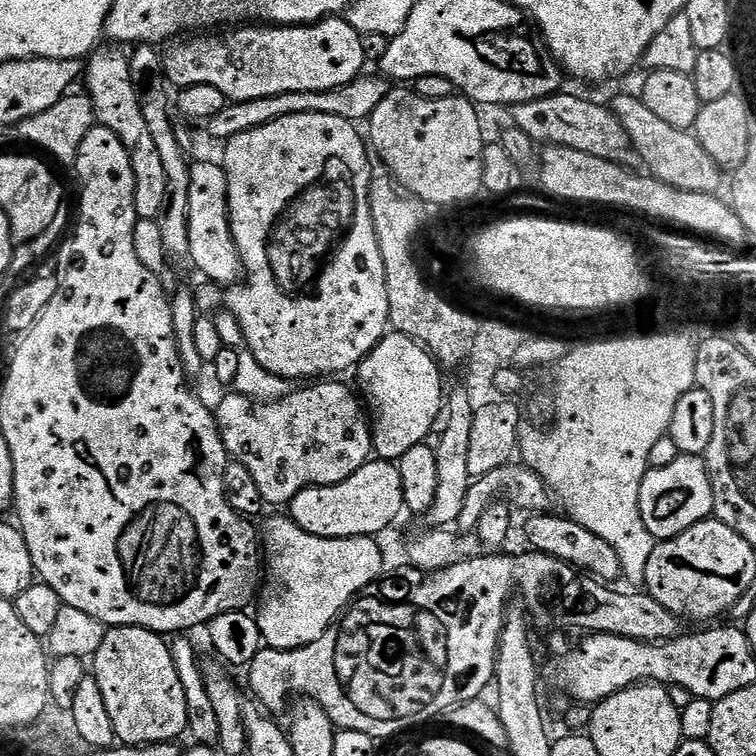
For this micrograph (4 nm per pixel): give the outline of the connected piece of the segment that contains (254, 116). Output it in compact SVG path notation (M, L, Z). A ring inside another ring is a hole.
M361 74L346 86L326 90L325 92L299 92L298 94L278 94L270 98L254 98L250 102L229 103L213 120L207 121L206 128L219 142L233 140L246 130L254 130L258 126L266 126L278 118L286 118L290 114L330 114L334 118L342 118L353 122L367 121L369 116L378 110L378 102L382 102L390 91L390 84L379 74Z

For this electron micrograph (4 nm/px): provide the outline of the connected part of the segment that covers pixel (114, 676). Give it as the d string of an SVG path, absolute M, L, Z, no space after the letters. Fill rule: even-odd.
M109 627L102 638L102 646L98 646L91 661L90 668L98 687L102 690L106 711L110 713L110 722L114 722L116 739L121 745L167 744L179 741L179 736L187 733L186 692L182 688L181 679L178 678L169 641L161 633L152 632L148 628Z

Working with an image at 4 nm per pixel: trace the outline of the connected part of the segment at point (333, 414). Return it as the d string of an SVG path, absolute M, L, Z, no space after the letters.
M316 382L311 386L302 386L298 392L294 390L278 400L267 402L257 402L250 396L231 394L220 405L215 405L216 425L220 427L224 449L235 463L250 470L254 482L258 482L258 490L262 490L265 505L291 505L292 499L302 490L342 482L373 459L374 428L361 397L355 391L352 393L344 384L332 383L336 382Z

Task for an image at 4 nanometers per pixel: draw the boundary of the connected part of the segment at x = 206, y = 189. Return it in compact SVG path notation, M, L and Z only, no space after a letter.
M219 163L216 164L192 164L190 184L190 252L191 263L196 263L196 268L208 280L223 286L236 286L241 283L245 275L244 259L240 257L240 251L236 245L236 239L232 233L232 219L228 213L228 176Z

